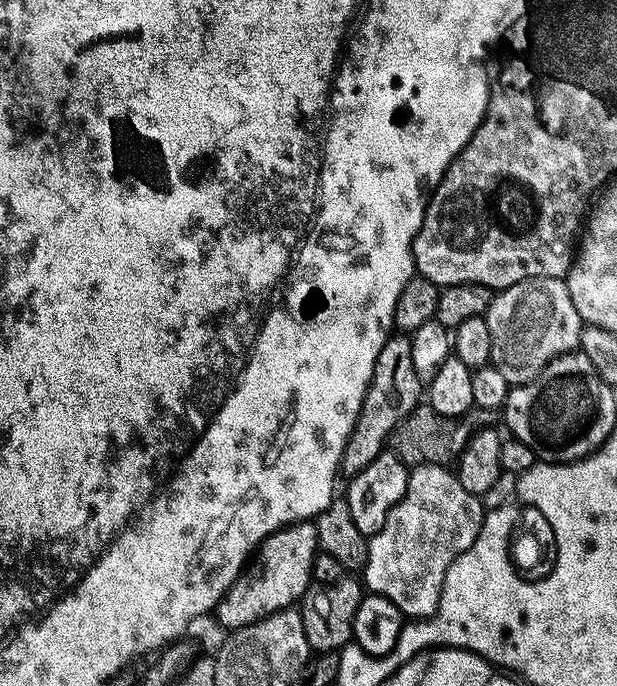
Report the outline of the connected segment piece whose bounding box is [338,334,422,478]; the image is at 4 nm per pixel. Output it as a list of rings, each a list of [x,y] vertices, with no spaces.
[[[396,334],[384,343],[384,348],[378,354],[376,365],[372,371],[372,381],[364,391],[364,401],[356,419],[354,430],[340,455],[339,471],[345,472],[345,477],[357,476],[380,452],[385,451],[389,436],[421,403],[422,381],[418,378],[412,362],[412,342],[407,335]]]

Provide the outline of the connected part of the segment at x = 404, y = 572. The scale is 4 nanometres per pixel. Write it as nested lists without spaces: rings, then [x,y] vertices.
[[[418,464],[415,465],[408,473],[408,489],[390,510],[390,514],[386,518],[386,522],[382,526],[382,530],[378,530],[372,536],[367,537],[368,556],[364,559],[364,567],[362,569],[362,584],[371,595],[381,596],[382,598],[390,598],[390,602],[394,602],[394,606],[398,606],[401,617],[404,618],[427,618],[436,615],[440,607],[440,592],[444,588],[444,579],[448,573],[448,567],[455,562],[459,556],[476,541],[478,531],[478,516],[476,520],[476,504],[477,497],[471,496],[466,490],[466,486],[462,486],[462,482],[456,477],[455,471],[451,467],[443,464]]]

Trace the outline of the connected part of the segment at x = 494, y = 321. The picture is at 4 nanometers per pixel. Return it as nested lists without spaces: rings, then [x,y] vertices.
[[[539,276],[497,291],[488,303],[491,364],[509,386],[528,384],[550,361],[580,346],[582,321],[564,280]]]

